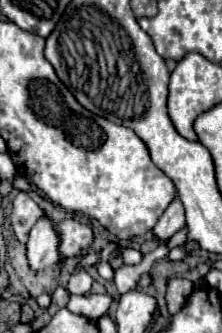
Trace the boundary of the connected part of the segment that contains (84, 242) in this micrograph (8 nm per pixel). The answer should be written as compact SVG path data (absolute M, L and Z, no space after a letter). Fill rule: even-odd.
M66 219L62 221L62 225L58 225L58 231L60 231L60 253L66 257L66 259L72 259L76 257L80 251L84 251L86 247L90 247L94 235L92 235L92 229L86 227L84 223L78 223L74 219Z

